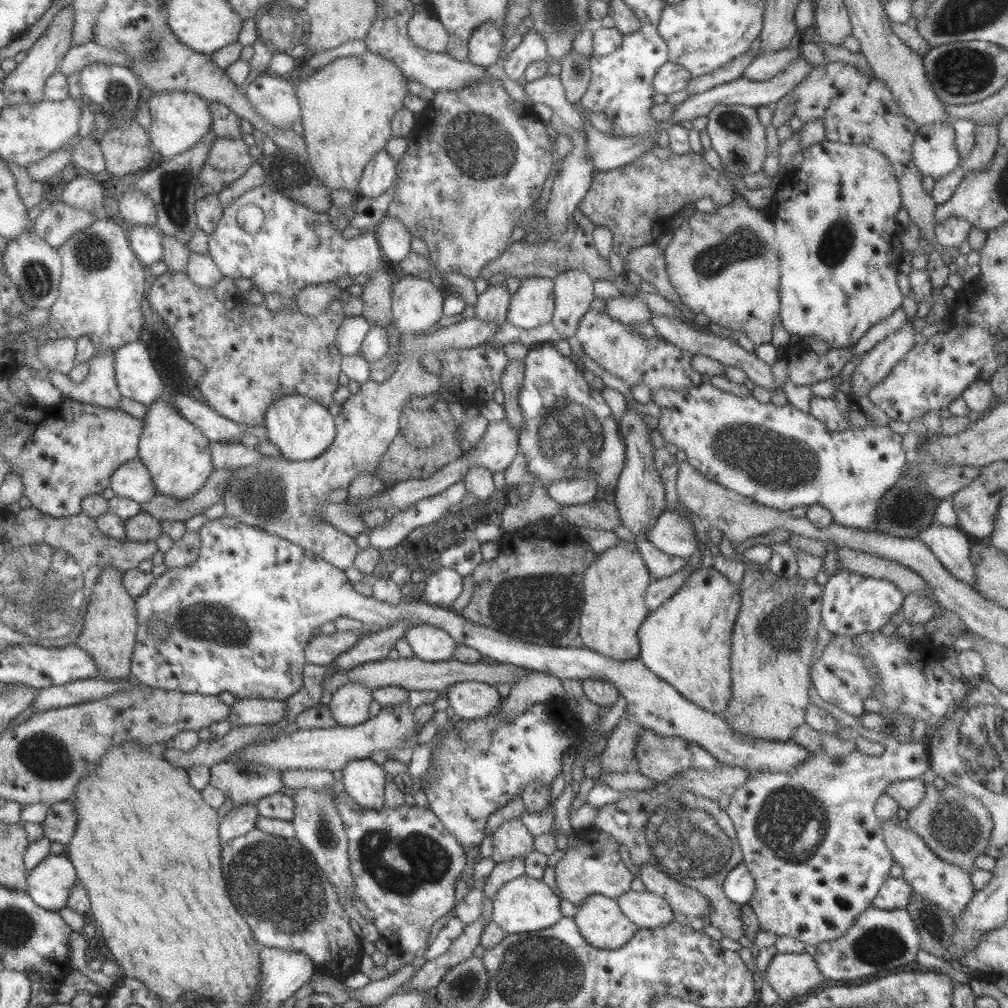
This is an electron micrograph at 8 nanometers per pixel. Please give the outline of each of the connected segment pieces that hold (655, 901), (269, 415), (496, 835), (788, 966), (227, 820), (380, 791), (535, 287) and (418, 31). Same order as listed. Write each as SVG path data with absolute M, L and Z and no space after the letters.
M628 891L617 898L622 912L639 928L656 928L674 920L674 911L662 898L652 892Z
M284 396L267 408L263 422L267 440L272 442L285 459L303 461L315 459L332 444L337 435L335 416L328 408L308 396Z
M522 819L504 821L492 834L494 848L492 858L496 863L506 864L515 858L526 858L535 850L535 835L530 833Z
M807 952L776 953L766 966L765 976L781 1000L790 1000L820 986L825 976Z
M250 805L233 808L224 816L219 817L220 842L228 842L252 830L257 826L258 816L258 809L255 805Z
M370 758L351 760L343 769L343 784L356 804L372 810L385 806L386 774Z
M522 279L520 287L511 296L506 322L524 330L550 323L555 309L554 287L553 279Z
M418 8L408 21L409 37L420 48L434 52L446 52L449 32L442 21L432 18L424 8Z

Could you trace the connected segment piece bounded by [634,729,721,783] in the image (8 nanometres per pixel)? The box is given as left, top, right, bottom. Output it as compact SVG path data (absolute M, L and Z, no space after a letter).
M650 729L642 730L640 740L638 740L634 752L635 760L637 760L637 770L640 774L658 783L668 781L670 776L680 773L681 771L687 771L688 769L711 771L721 763L698 744L690 743L682 738L664 737Z

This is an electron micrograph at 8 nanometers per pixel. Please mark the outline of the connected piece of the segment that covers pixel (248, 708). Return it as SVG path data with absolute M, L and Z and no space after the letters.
M241 698L231 704L227 720L232 726L271 725L286 719L287 702L284 700Z

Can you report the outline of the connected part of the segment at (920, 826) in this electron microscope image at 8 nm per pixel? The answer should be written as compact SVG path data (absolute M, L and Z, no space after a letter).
M927 782L923 799L917 807L908 811L910 828L919 834L928 848L942 860L958 865L964 871L972 872L976 858L986 855L990 846L989 838L993 831L993 820L989 810L980 799L962 791L950 783Z

